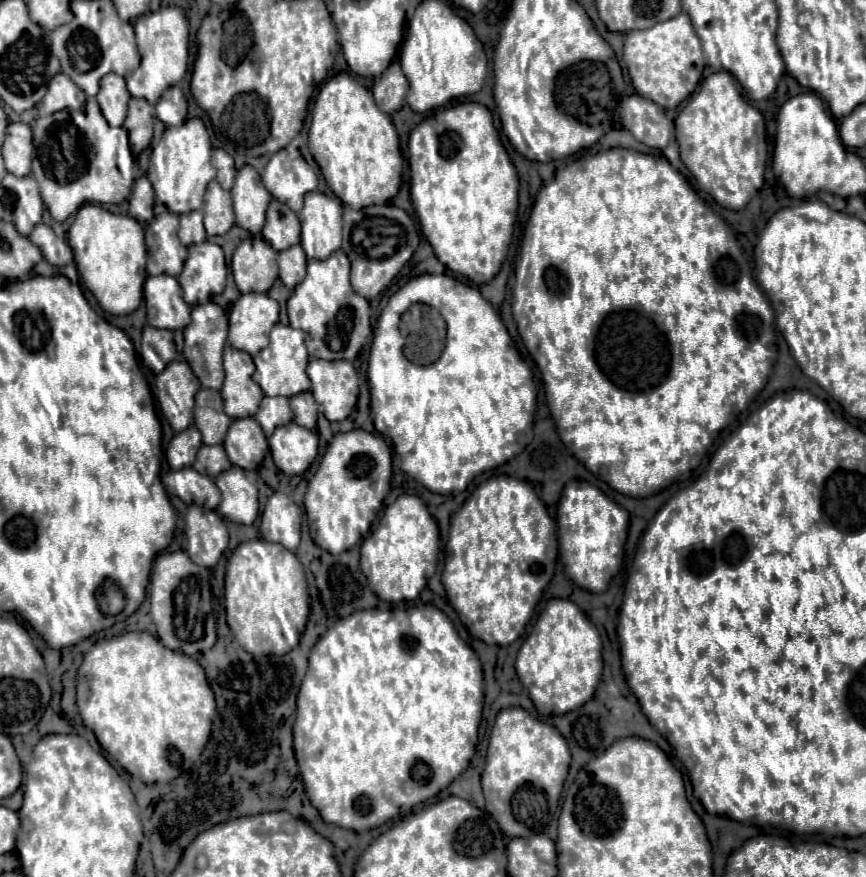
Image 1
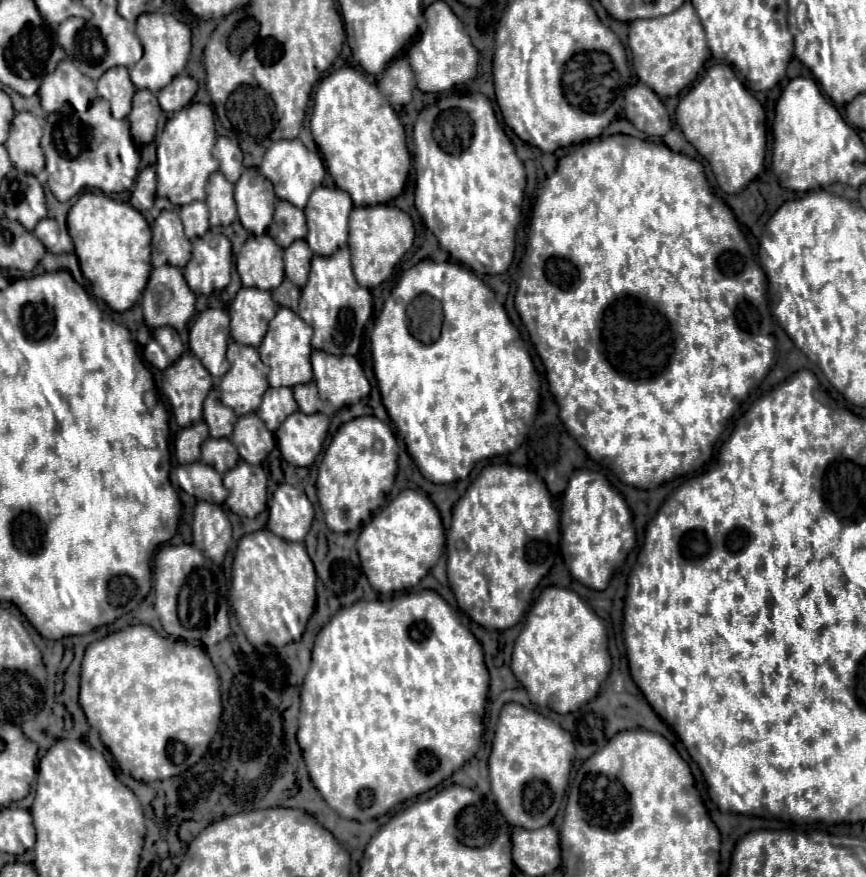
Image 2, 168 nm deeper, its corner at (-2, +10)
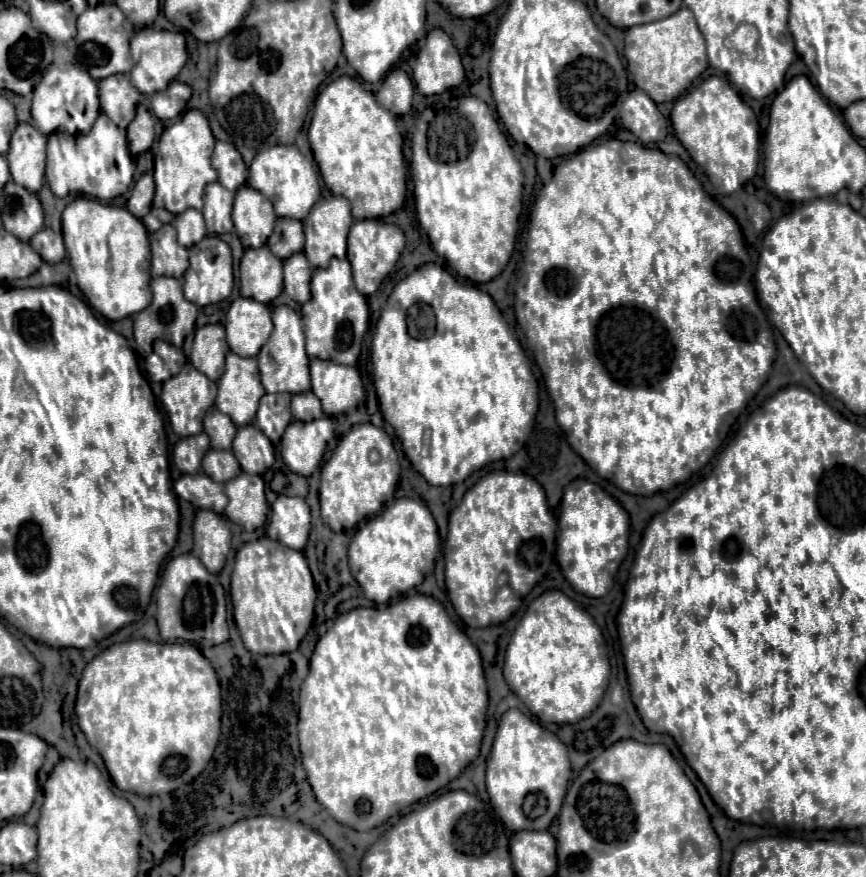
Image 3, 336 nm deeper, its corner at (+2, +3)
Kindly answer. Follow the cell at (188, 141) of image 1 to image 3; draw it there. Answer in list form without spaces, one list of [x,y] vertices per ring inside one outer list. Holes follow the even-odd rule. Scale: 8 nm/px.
[[[187,110],[171,126],[165,128],[159,140],[159,160],[155,160],[155,200],[153,206],[165,208],[171,214],[181,214],[187,208],[203,208],[203,190],[207,184],[217,182],[217,172],[211,166],[215,138],[209,120],[201,110]]]

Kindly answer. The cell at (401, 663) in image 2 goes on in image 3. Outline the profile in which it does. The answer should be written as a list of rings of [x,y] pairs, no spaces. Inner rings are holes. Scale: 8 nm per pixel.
[[[415,594],[401,598],[398,602],[380,604],[375,607],[359,607],[341,614],[335,624],[319,638],[315,652],[311,656],[311,670],[301,686],[301,704],[299,704],[299,742],[301,742],[301,756],[303,768],[307,772],[307,780],[313,788],[315,798],[319,804],[339,822],[351,826],[359,832],[373,830],[395,816],[401,808],[437,792],[439,788],[447,786],[455,780],[463,768],[479,756],[481,738],[485,730],[487,718],[487,686],[481,668],[481,656],[477,646],[467,638],[463,630],[449,618],[443,604],[437,602],[433,596]]]

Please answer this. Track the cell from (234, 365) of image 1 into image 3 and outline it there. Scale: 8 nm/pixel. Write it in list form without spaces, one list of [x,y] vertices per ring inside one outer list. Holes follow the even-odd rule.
[[[235,352],[227,354],[225,374],[217,382],[219,392],[215,406],[225,412],[239,428],[251,424],[257,414],[257,404],[265,394],[259,380],[257,358],[243,358]]]

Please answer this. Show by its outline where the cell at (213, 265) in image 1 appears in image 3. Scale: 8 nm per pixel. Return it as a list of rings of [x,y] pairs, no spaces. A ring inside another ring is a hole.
[[[205,236],[201,244],[191,248],[191,266],[183,278],[183,292],[185,298],[197,306],[207,306],[225,300],[233,290],[233,262],[231,262],[231,248],[217,236]]]

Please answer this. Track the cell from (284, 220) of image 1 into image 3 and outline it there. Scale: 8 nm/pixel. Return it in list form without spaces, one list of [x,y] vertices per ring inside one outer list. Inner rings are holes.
[[[279,218],[273,234],[269,236],[267,246],[281,260],[289,258],[293,252],[301,252],[301,248],[305,246],[301,222],[291,220],[291,218]]]

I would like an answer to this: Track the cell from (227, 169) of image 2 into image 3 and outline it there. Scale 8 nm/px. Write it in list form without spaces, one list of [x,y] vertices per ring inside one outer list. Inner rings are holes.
[[[217,142],[215,152],[211,156],[211,166],[219,174],[219,182],[229,188],[237,190],[247,180],[247,166],[237,152],[237,148],[229,142]]]

